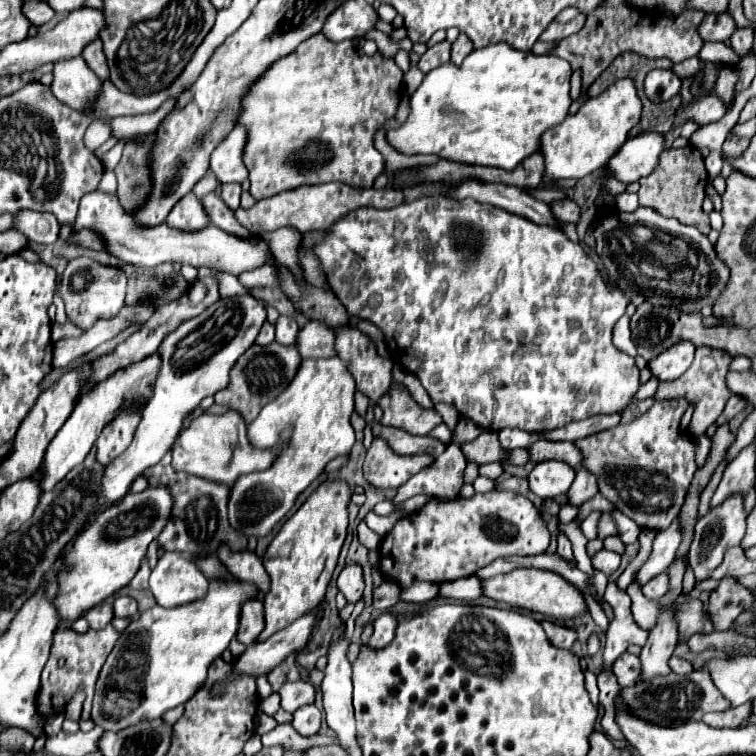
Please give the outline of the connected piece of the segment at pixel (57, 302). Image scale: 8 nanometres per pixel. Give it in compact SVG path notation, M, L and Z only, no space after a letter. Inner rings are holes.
M60 276L57 278L57 283L56 283L56 289L54 293L54 298L53 298L53 304L56 306L56 316L55 316L55 322L57 323L64 323L67 319L67 316L65 314L65 305L63 300L60 298L58 295L58 287L60 285L61 278Z

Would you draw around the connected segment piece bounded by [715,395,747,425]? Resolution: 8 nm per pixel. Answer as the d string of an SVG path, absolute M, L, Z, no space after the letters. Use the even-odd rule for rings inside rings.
M731 395L729 401L727 401L727 405L725 405L725 409L723 409L723 413L717 417L715 425L723 425L723 423L731 421L741 409L745 409L745 405L747 405L747 401L745 401L743 397L739 397L739 395Z

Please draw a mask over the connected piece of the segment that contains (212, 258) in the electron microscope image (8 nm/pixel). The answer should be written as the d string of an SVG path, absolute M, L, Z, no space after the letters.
M93 191L81 199L77 219L73 223L73 231L93 229L100 234L105 245L105 251L121 261L141 265L141 267L157 267L161 263L175 263L193 265L193 267L211 267L225 273L239 275L243 271L257 269L267 263L271 251L269 245L255 237L253 241L239 239L235 235L229 235L213 225L201 229L201 231L182 231L171 229L165 223L157 227L141 227L133 219L125 214L117 195L109 195L103 191Z

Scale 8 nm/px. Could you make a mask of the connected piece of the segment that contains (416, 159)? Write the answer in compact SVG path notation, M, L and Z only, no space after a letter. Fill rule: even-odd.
M380 128L374 135L374 146L385 159L385 171L392 174L398 170L414 167L417 165L432 165L441 158L437 155L403 155L395 151L386 139L386 130Z

